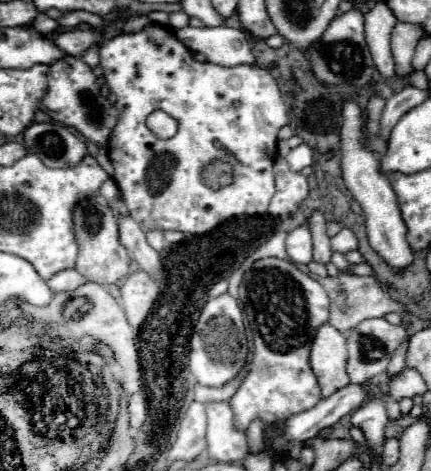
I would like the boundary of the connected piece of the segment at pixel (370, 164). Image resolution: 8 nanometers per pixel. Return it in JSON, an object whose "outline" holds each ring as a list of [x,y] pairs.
{"outline":[[[345,101],[343,107],[343,129],[341,129],[341,169],[345,185],[351,193],[351,197],[361,205],[365,215],[365,229],[367,229],[367,241],[371,249],[395,271],[403,271],[413,263],[413,249],[407,243],[407,225],[401,217],[401,209],[397,203],[397,195],[387,179],[385,173],[381,173],[381,155],[373,151],[365,151],[365,147],[359,143],[361,137],[361,125],[363,125],[363,113],[357,103]]]}

